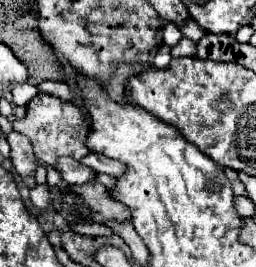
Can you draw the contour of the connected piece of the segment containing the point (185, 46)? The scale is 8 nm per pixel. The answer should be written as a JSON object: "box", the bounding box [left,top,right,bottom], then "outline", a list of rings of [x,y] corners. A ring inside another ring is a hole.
{"box":[170,37,196,57],"outline":[[[182,37],[180,43],[176,47],[172,47],[170,53],[172,53],[172,57],[196,57],[196,45],[190,39]]]}

